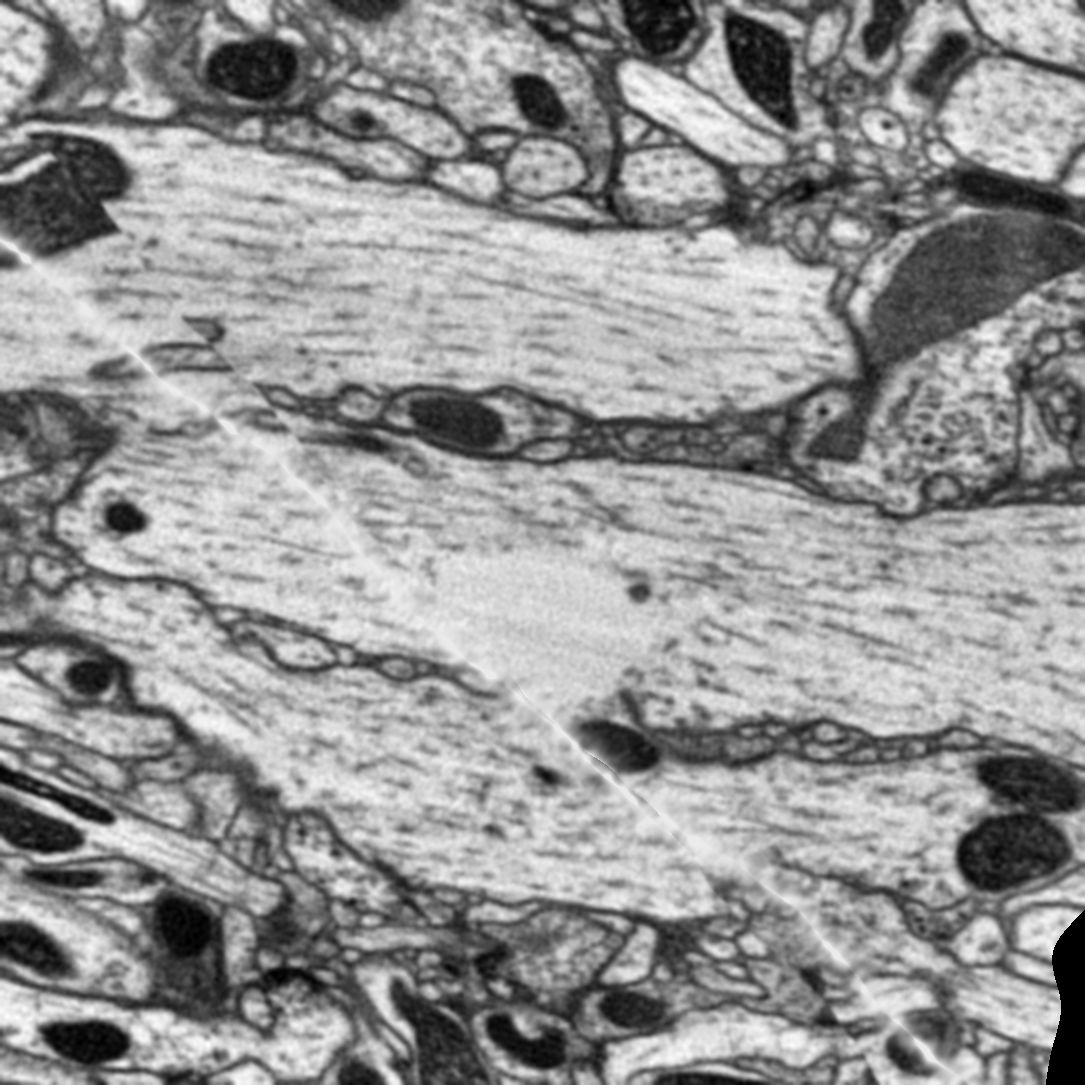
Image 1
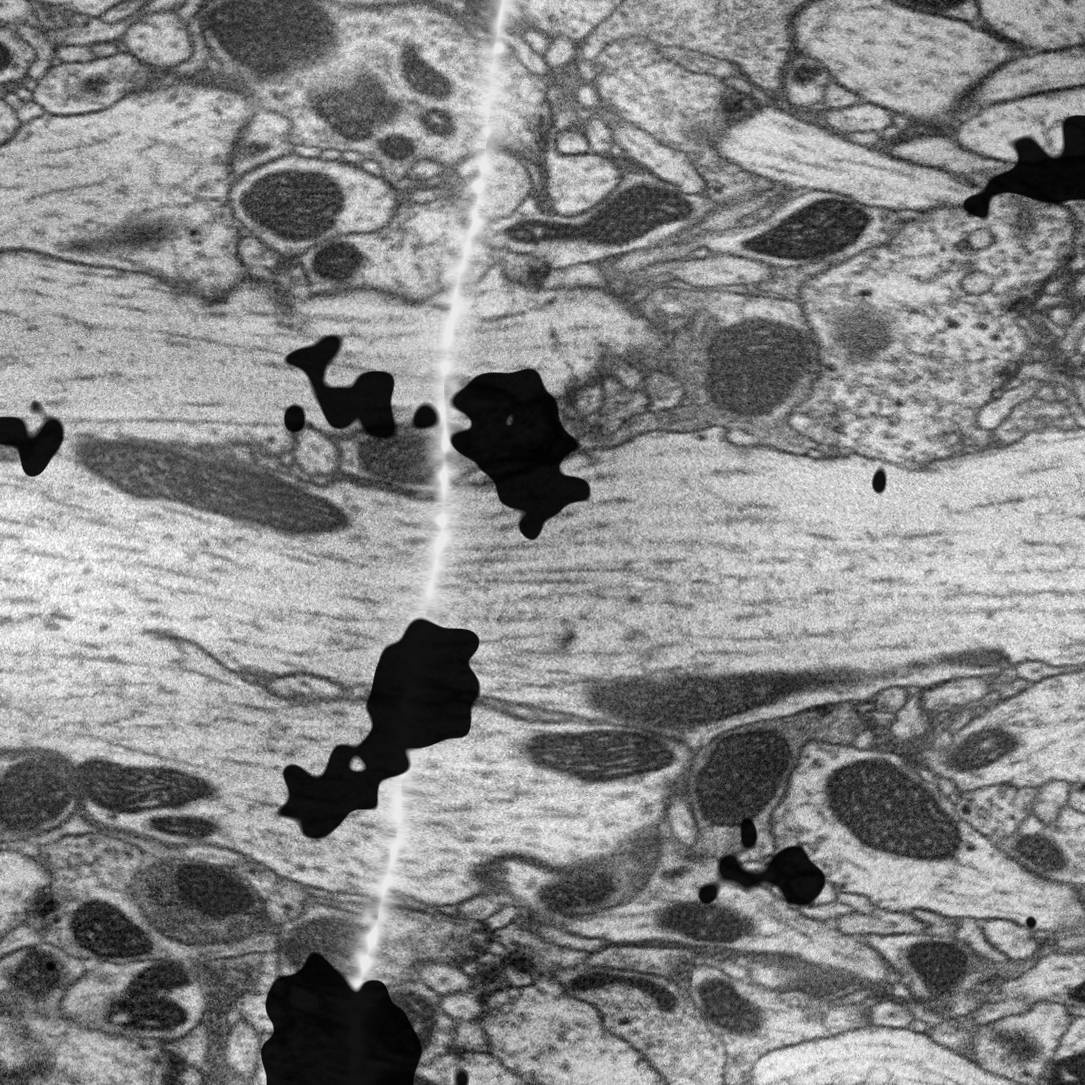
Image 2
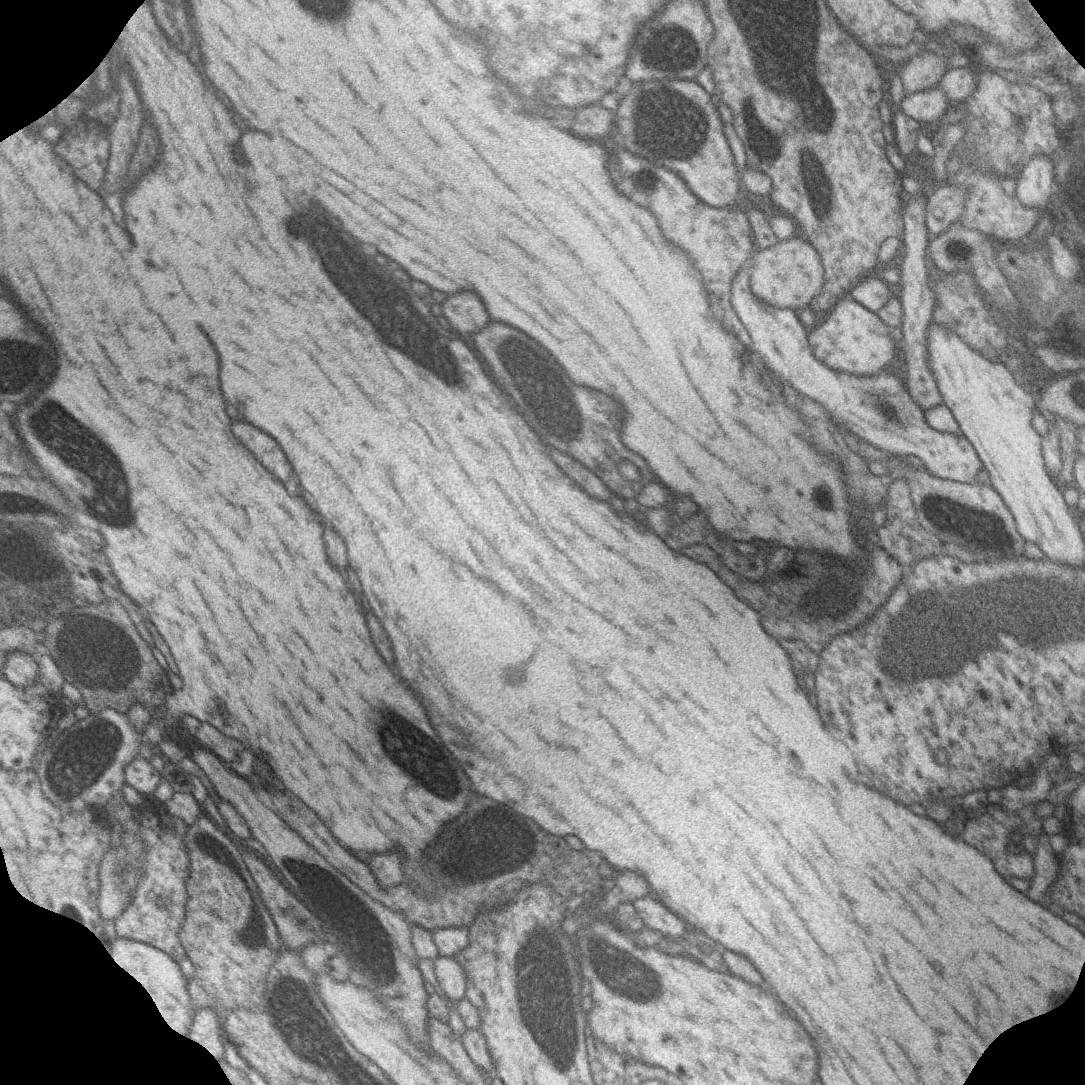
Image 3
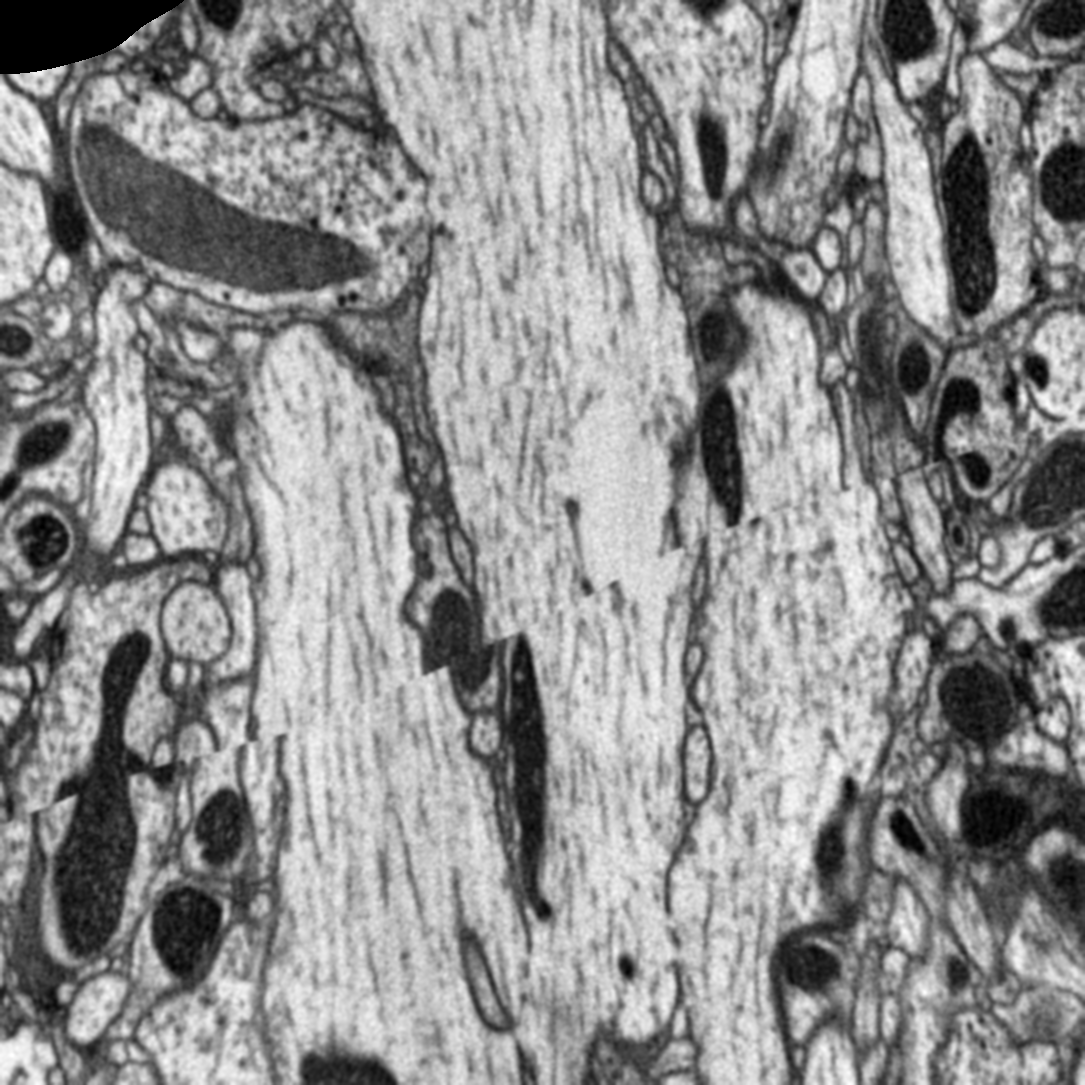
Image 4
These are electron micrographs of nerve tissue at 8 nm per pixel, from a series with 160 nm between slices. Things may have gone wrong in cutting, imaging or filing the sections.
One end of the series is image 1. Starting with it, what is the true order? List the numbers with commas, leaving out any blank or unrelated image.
1, 4, 3, 2

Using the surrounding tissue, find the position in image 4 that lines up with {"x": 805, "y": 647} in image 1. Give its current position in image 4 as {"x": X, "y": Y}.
{"x": 573, "y": 244}

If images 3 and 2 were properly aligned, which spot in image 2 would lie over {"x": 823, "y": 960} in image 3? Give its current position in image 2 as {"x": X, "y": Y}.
{"x": 1063, "y": 607}

